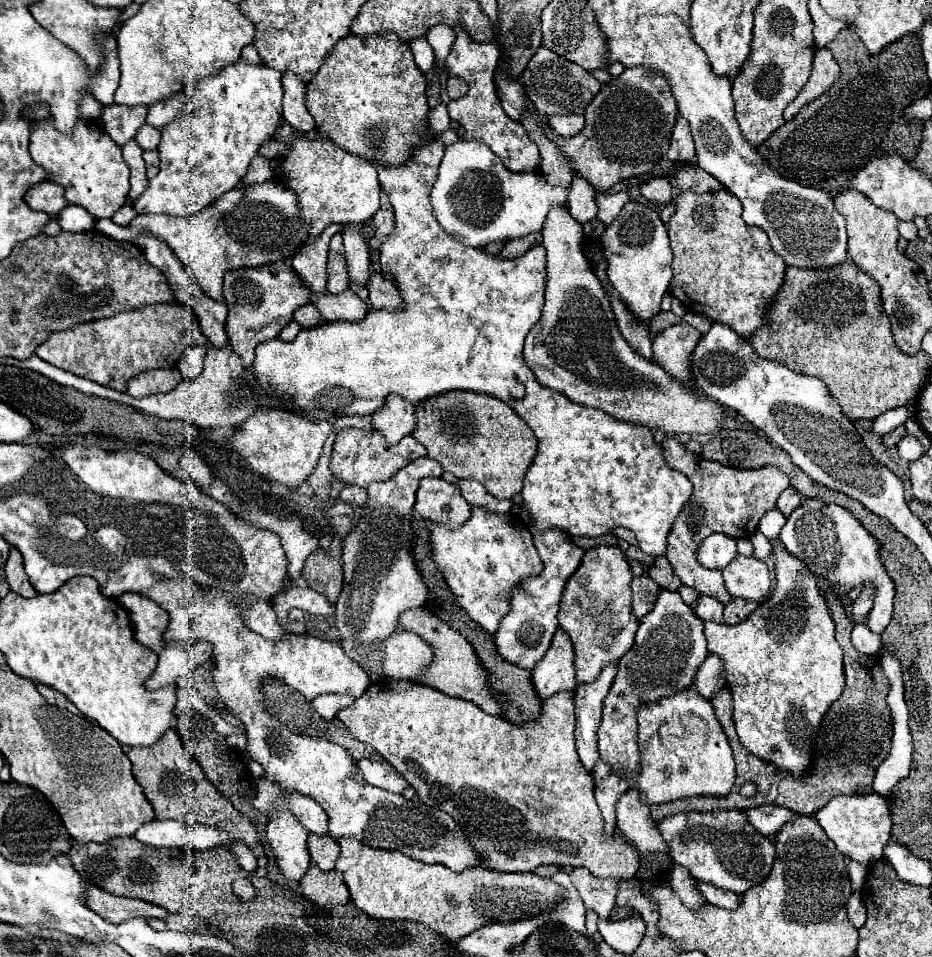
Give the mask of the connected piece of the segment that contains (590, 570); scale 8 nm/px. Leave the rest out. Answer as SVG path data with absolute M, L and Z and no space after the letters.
M596 546L586 550L580 568L568 580L558 622L570 636L576 652L576 682L592 682L606 662L618 662L634 644L638 618L632 614L632 572L616 546Z

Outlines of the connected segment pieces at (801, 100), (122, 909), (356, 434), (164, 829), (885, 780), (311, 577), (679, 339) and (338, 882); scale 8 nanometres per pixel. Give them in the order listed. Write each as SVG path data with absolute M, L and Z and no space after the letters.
M828 48L818 50L814 54L814 66L812 66L812 74L810 74L808 82L798 92L798 96L784 108L784 120L792 120L800 112L802 106L806 106L814 98L818 98L836 80L838 80L838 64L834 62L830 50Z
M98 886L86 888L84 902L100 918L104 918L106 922L112 922L112 924L120 924L130 918L160 918L160 920L170 918L170 914L166 910L162 910L160 906L154 906L150 902L142 902L142 900L114 896Z
M346 428L346 430L338 432L338 438L334 442L330 468L346 484L358 484L358 486L366 488L370 482L388 480L400 468L404 468L406 464L410 464L412 460L416 460L416 458L420 458L424 454L426 454L426 448L418 440L414 440L412 436L406 436L398 444L390 446L382 438L382 434L378 434L376 430L364 432L364 430L358 430L358 428Z
M148 822L142 824L136 836L144 844L162 846L162 848L192 848L206 850L214 846L222 846L228 842L228 834L222 830L206 828L206 826L186 826L184 822Z
M882 646L880 654L878 654L880 662L882 662L882 670L884 674L888 676L890 680L890 692L888 692L888 706L890 706L890 712L892 712L892 720L894 720L894 738L892 738L892 750L888 754L888 758L882 762L882 766L876 770L876 778L874 778L874 792L882 794L882 796L888 796L894 788L894 784L898 784L900 780L908 778L910 774L910 766L912 766L912 752L914 752L914 744L912 744L912 736L910 736L910 730L908 730L908 708L904 704L904 686L902 686L902 674L900 674L900 666L898 662L894 662L894 656L890 654L888 648Z
M318 548L306 558L302 576L306 584L312 590L324 594L330 604L338 600L338 594L342 592L342 564L330 554L326 554L322 548Z
M676 324L666 328L654 338L654 360L660 364L668 374L674 374L686 386L694 386L690 374L690 356L694 346L700 340L700 332L690 324Z
M314 866L306 872L306 878L302 878L300 888L304 898L318 906L340 906L350 900L350 892L338 870L322 872Z

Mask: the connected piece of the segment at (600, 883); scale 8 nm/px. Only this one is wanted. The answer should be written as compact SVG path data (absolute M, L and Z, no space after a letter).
M572 868L570 878L572 878L574 888L580 892L580 898L584 900L586 910L592 910L600 918L606 920L616 902L618 880L612 880L612 878L600 880L596 876L592 876L590 870L586 870L586 868Z

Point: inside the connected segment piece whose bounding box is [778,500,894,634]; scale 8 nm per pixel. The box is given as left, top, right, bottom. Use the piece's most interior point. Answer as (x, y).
(825, 537)

